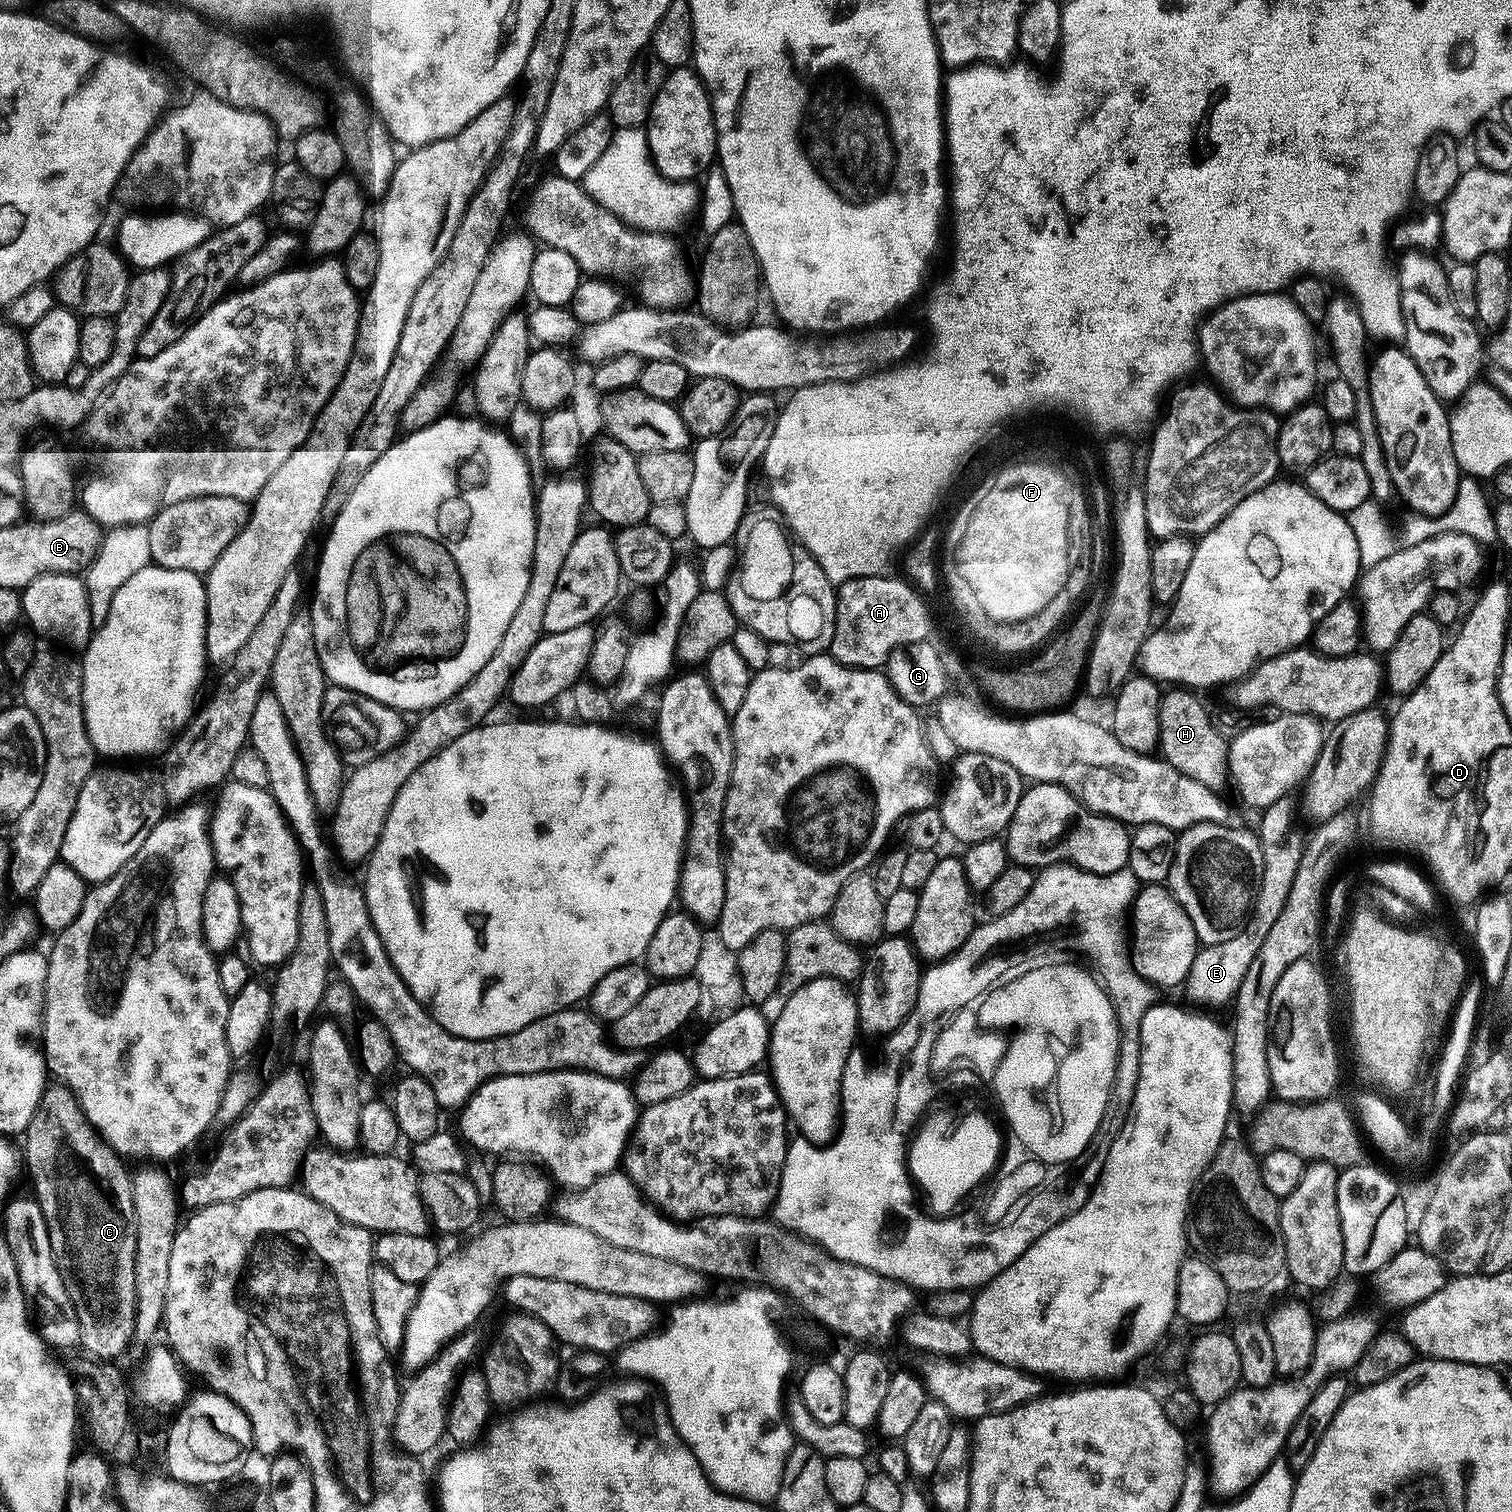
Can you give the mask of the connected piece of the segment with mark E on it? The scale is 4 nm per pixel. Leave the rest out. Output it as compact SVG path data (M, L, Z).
M1285 798L1274 802L1270 807L1263 809L1260 820L1260 828L1258 827L1258 835L1260 837L1260 845L1262 846L1262 860L1264 869L1262 870L1262 878L1258 881L1256 889L1256 898L1252 905L1252 911L1240 931L1234 935L1228 936L1226 942L1218 942L1217 944L1203 945L1197 951L1194 962L1188 971L1188 977L1184 980L1182 991L1188 995L1189 1005L1201 1004L1201 1009L1220 1008L1223 1004L1231 1005L1236 998L1236 991L1242 986L1242 978L1246 978L1246 970L1250 970L1250 962L1254 962L1254 954L1258 954L1258 950L1262 950L1262 942L1266 942L1266 934L1270 934L1274 922L1278 922L1278 914L1282 914L1282 906L1286 906L1286 898L1290 898L1290 886L1294 886L1294 874L1298 874L1299 866L1302 863L1301 845L1291 844L1288 841L1288 835L1292 832L1292 808L1294 812L1294 804L1291 799Z

